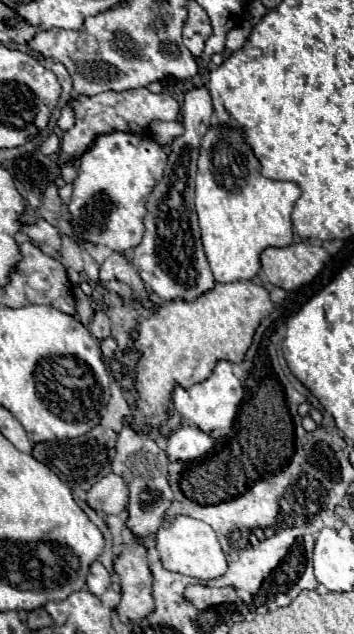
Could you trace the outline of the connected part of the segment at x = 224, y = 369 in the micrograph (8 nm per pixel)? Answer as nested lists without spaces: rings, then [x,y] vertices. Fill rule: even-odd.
[[[218,360],[214,370],[212,370],[212,376],[206,378],[204,382],[198,382],[198,384],[194,384],[190,388],[176,386],[174,394],[172,394],[172,402],[174,402],[174,408],[182,414],[182,418],[186,418],[190,424],[198,426],[204,432],[214,432],[214,430],[233,425],[242,402],[242,394],[244,394],[242,384],[232,374],[230,362]]]

